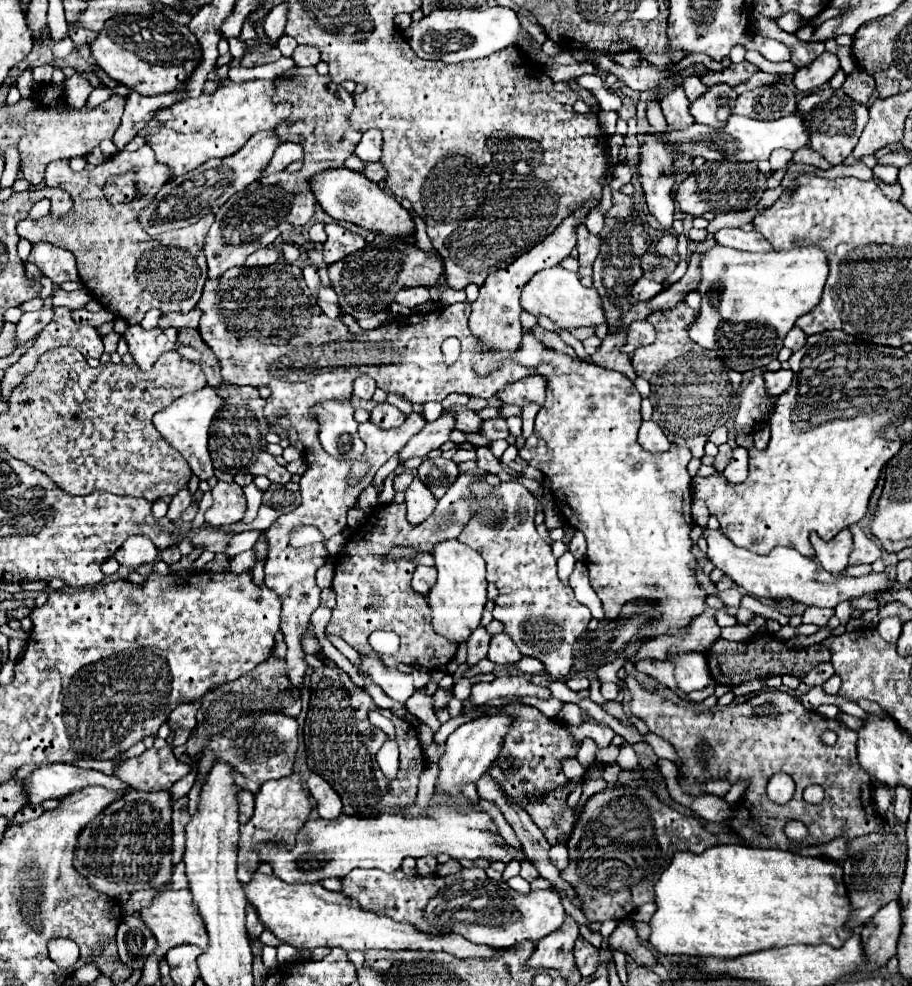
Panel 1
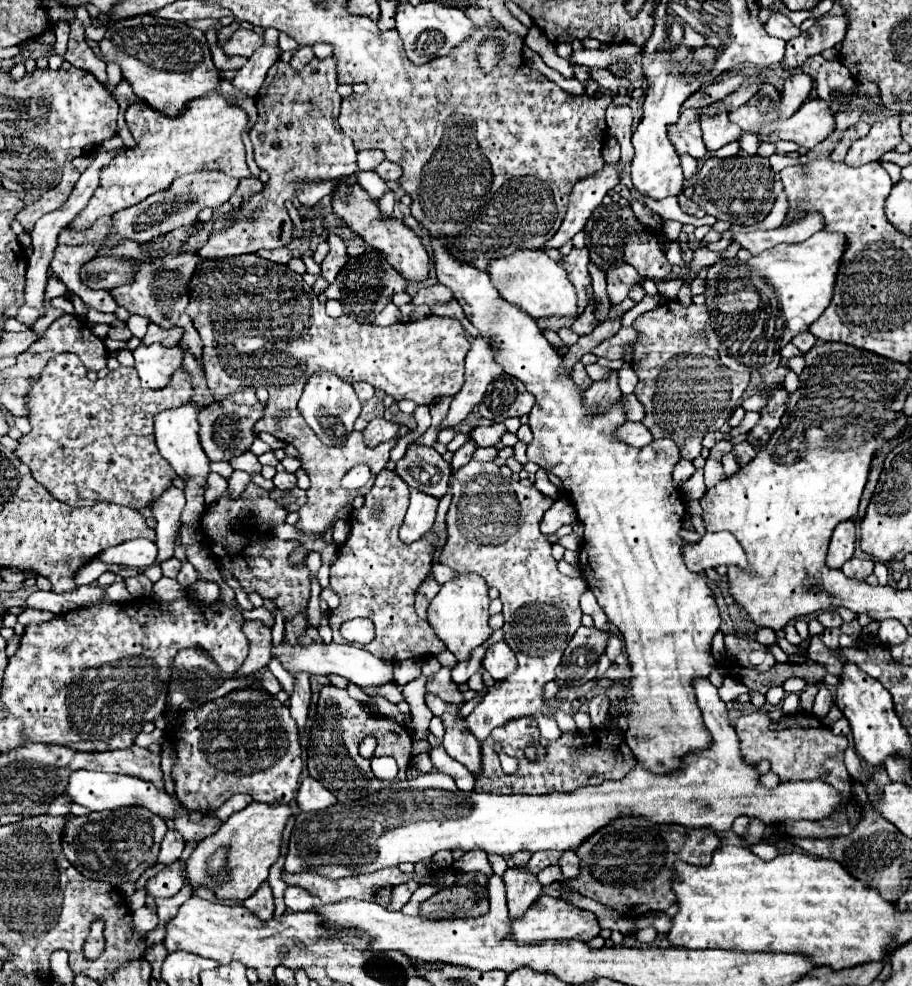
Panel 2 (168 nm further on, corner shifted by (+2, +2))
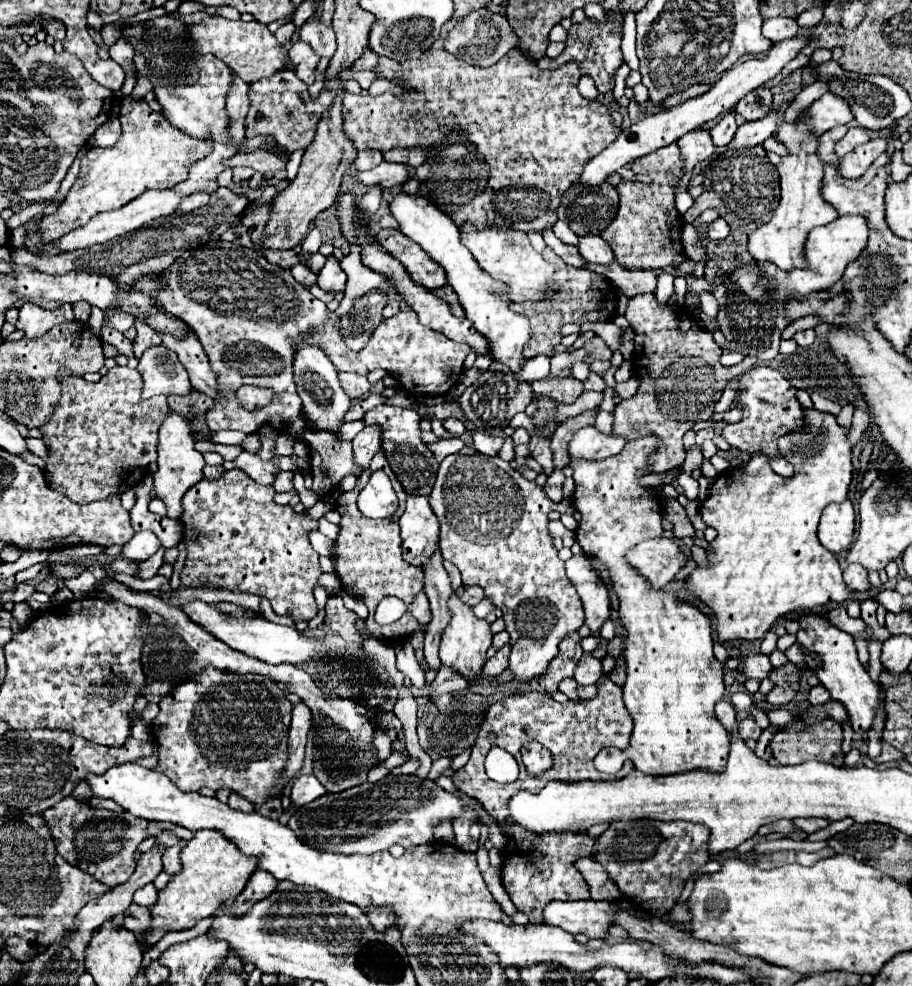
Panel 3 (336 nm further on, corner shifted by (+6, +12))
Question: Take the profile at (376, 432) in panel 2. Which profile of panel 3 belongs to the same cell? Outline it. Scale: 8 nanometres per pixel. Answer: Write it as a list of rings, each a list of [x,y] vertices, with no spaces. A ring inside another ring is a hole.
[[[365,426],[353,440],[353,460],[361,470],[369,468],[371,458],[381,450],[381,430],[377,426]]]

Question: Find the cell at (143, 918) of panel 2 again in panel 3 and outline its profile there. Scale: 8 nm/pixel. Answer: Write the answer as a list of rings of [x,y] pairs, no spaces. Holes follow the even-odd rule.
[[[147,884],[147,886],[139,888],[139,890],[135,892],[133,902],[139,904],[139,906],[145,906],[145,908],[151,908],[153,902],[157,902],[157,888],[155,888],[153,884]]]

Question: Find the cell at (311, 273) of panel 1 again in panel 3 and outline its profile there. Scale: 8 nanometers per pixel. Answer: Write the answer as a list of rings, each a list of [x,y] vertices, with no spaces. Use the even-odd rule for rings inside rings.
[[[313,228],[313,230],[305,236],[305,240],[301,242],[301,250],[303,250],[303,252],[317,252],[319,246],[321,246],[321,234],[319,234],[317,228]]]

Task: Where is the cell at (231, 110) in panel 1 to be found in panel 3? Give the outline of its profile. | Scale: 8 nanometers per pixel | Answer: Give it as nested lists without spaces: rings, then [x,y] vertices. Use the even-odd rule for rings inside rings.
[[[131,96],[121,100],[119,118],[121,118],[121,124],[123,124],[121,138],[109,148],[91,148],[81,158],[81,172],[79,172],[75,184],[71,186],[71,190],[67,192],[65,202],[53,214],[39,218],[39,222],[35,224],[35,232],[41,236],[41,242],[57,242],[61,236],[69,234],[71,230],[75,230],[79,226],[85,226],[95,214],[117,210],[117,208],[125,206],[125,202],[131,202],[133,198],[143,194],[145,190],[165,190],[165,188],[171,188],[171,186],[183,182],[185,176],[189,174],[189,168],[197,160],[209,156],[211,150],[213,150],[211,140],[193,140],[187,134],[179,134],[181,130],[171,126],[161,114],[153,112],[145,102],[135,104],[135,100]]]

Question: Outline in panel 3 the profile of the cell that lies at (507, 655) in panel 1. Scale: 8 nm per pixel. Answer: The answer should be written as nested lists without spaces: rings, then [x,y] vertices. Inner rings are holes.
[[[509,644],[503,646],[501,650],[497,650],[497,654],[485,662],[483,674],[485,674],[485,676],[491,676],[491,678],[499,676],[499,674],[509,666],[509,652],[511,652],[511,646],[509,646]]]

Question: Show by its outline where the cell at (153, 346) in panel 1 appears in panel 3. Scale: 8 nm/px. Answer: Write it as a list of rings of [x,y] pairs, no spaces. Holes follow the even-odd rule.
[[[163,344],[153,346],[143,352],[137,370],[143,376],[143,400],[163,394],[163,396],[187,396],[193,386],[183,364],[177,360],[177,354],[167,350]]]

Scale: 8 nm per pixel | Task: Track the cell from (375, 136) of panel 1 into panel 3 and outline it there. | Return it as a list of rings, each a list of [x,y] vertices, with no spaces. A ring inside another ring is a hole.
[[[365,150],[365,152],[359,152],[357,160],[353,162],[357,172],[363,172],[363,170],[371,170],[375,166],[379,166],[383,162],[383,154],[377,152],[377,150]]]

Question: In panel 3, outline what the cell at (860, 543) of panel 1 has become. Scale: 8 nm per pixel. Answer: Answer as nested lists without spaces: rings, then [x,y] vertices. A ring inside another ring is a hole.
[[[849,564],[847,570],[843,572],[843,580],[849,586],[849,590],[857,590],[857,592],[865,592],[871,588],[869,580],[867,580],[867,570],[859,564]]]

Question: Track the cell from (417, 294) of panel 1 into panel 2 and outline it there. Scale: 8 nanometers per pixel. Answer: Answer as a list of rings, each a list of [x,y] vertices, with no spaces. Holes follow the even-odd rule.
[[[435,284],[435,286],[425,286],[421,288],[413,298],[411,298],[411,304],[419,306],[419,304],[427,304],[427,306],[433,306],[433,304],[443,304],[443,302],[449,302],[453,298],[451,290],[445,288],[443,284]]]

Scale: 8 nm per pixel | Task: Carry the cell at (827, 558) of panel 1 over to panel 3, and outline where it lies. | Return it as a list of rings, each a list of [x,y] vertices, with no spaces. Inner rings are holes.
[[[851,500],[839,504],[833,502],[823,510],[819,522],[819,540],[827,550],[831,550],[833,554],[847,550],[853,542],[853,532],[855,532],[855,514]]]

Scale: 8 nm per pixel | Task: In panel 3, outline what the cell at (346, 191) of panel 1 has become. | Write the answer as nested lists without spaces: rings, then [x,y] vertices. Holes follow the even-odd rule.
[[[381,230],[375,238],[391,256],[395,256],[405,266],[415,284],[427,290],[439,290],[447,286],[443,266],[433,262],[427,252],[413,240],[405,238],[405,234],[401,234],[399,230]]]

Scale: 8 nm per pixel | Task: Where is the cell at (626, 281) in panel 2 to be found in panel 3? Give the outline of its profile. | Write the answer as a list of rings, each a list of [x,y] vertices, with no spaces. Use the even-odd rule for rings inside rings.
[[[587,236],[587,238],[579,238],[579,246],[577,246],[579,254],[593,264],[609,264],[615,256],[613,250],[609,248],[607,242],[603,242],[599,236]]]

